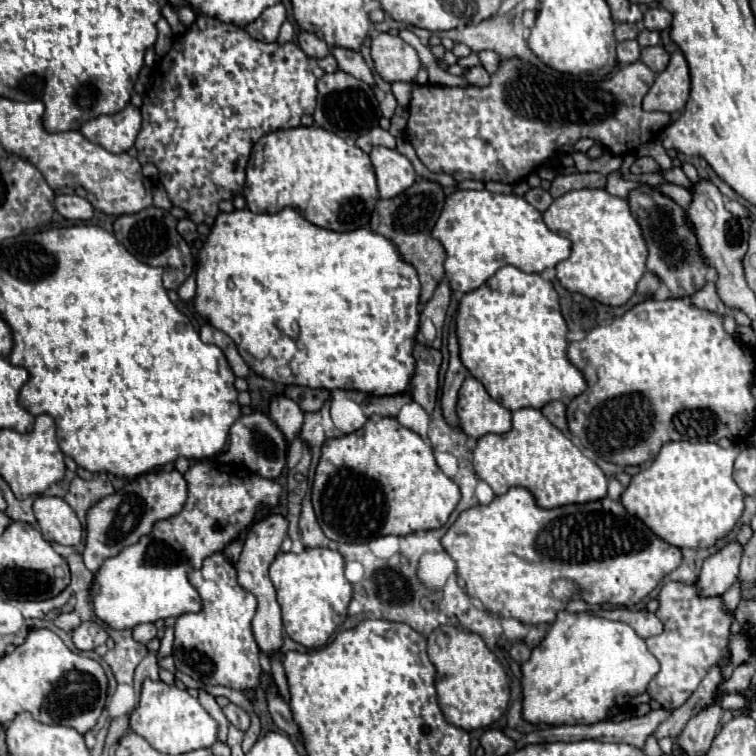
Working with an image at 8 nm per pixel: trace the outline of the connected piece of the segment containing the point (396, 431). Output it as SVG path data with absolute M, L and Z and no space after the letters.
M396 418L368 420L360 430L326 440L312 484L312 504L326 538L336 542L370 542L372 538L394 534L406 536L418 530L440 528L460 500L460 488L436 464L432 448Z

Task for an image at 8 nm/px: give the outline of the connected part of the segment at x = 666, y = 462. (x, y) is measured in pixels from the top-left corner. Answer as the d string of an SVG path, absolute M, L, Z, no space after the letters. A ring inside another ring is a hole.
M668 442L648 468L632 476L620 502L668 544L694 550L708 548L736 526L744 510L744 492L732 478L738 452L738 444L722 448L712 442Z

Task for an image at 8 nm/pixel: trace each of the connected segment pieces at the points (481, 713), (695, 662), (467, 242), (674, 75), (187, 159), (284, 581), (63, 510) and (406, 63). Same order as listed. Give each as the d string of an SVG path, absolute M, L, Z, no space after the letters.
M440 626L428 636L428 656L436 668L438 704L450 724L462 730L478 730L488 728L504 714L510 700L508 678L478 634L456 626Z
M668 582L662 586L658 594L656 616L662 620L664 632L648 638L646 644L660 662L660 672L654 676L654 680L650 680L650 688L646 692L660 706L676 710L698 688L710 666L730 662L728 640L730 624L734 622L734 618L724 610L722 596L700 596L700 588L696 584L682 582Z
M488 190L452 192L446 198L438 224L434 224L434 238L446 248L446 280L458 294L480 288L506 264L516 266L522 272L542 272L570 256L570 240L550 232L534 206L520 196L494 194Z
M680 50L670 56L670 64L664 72L660 72L644 96L644 110L658 110L666 114L682 112L690 92L690 74L688 64Z
M200 16L196 24L180 36L170 52L160 60L152 88L144 94L142 130L136 138L140 164L152 162L160 170L168 198L184 208L200 224L214 224L218 202L230 200L244 188L246 162L252 146L268 132L294 128L302 114L312 114L316 106L316 76L310 70L308 56L294 44L266 44L252 40L240 26L224 24L216 18Z
M306 548L300 554L280 552L270 564L270 580L278 592L286 634L306 648L322 648L348 616L352 584L344 576L344 558L336 550Z
M38 496L34 500L34 514L42 536L48 542L76 546L82 540L82 526L76 512L62 500L52 496Z
M376 34L372 38L370 52L376 72L386 82L414 82L420 68L420 58L416 50L400 36Z

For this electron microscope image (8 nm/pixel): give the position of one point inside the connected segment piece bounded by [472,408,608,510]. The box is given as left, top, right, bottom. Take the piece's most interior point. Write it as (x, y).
(535, 455)

